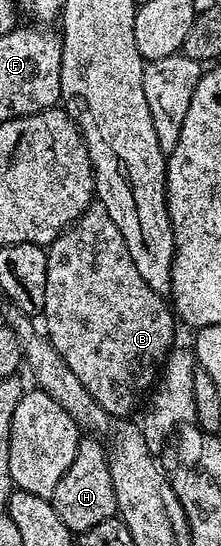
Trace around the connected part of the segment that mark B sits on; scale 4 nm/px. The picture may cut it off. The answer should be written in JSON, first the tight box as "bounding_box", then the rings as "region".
{"bounding_box":[42,202,178,418],"region":[[[99,202],[92,203],[75,222],[68,225],[62,235],[54,238],[54,242],[47,245],[46,251],[48,253],[48,261],[46,262],[46,302],[42,313],[45,328],[43,328],[43,331],[46,333],[46,337],[54,346],[54,350],[58,350],[58,354],[66,362],[66,366],[70,366],[70,370],[74,370],[78,382],[82,382],[82,386],[86,386],[86,390],[90,390],[90,394],[96,399],[98,406],[102,406],[102,410],[106,410],[117,418],[131,417],[133,415],[131,412],[135,410],[140,395],[142,395],[142,400],[145,393],[153,387],[168,353],[174,347],[172,339],[176,336],[178,320],[170,307],[169,301],[161,293],[150,290],[150,286],[146,284],[142,274],[138,274],[138,266],[134,266],[134,258],[130,258],[130,250],[122,238],[122,233],[118,230],[118,226],[114,226],[114,218],[110,218],[110,214],[106,214],[106,206],[102,206]]]}

